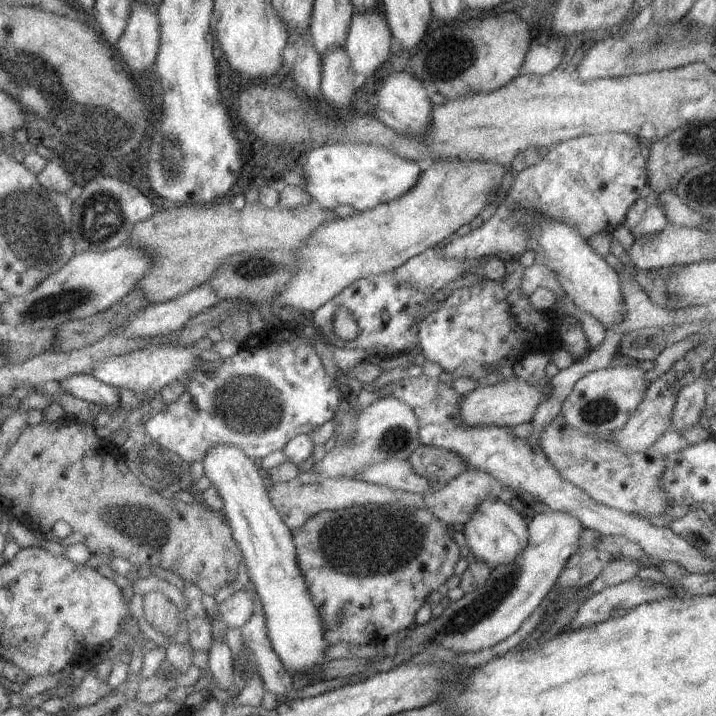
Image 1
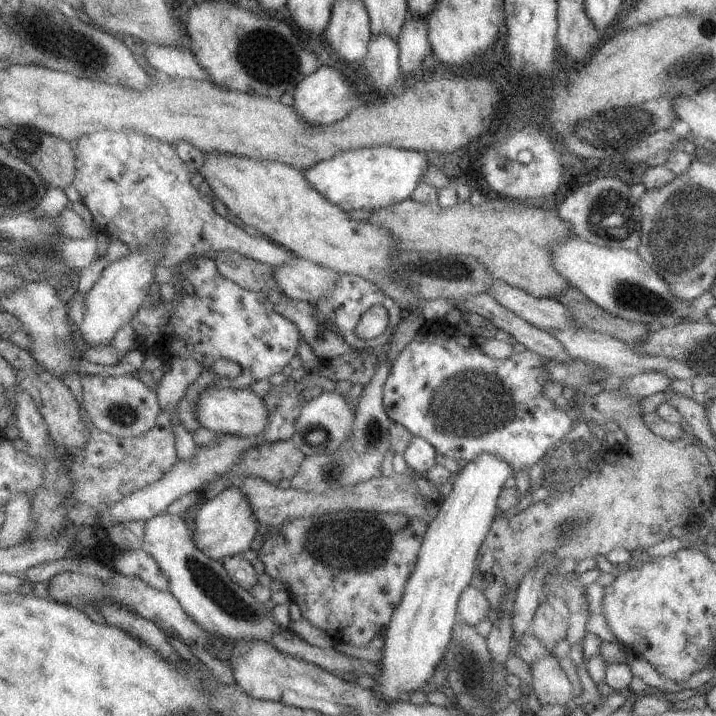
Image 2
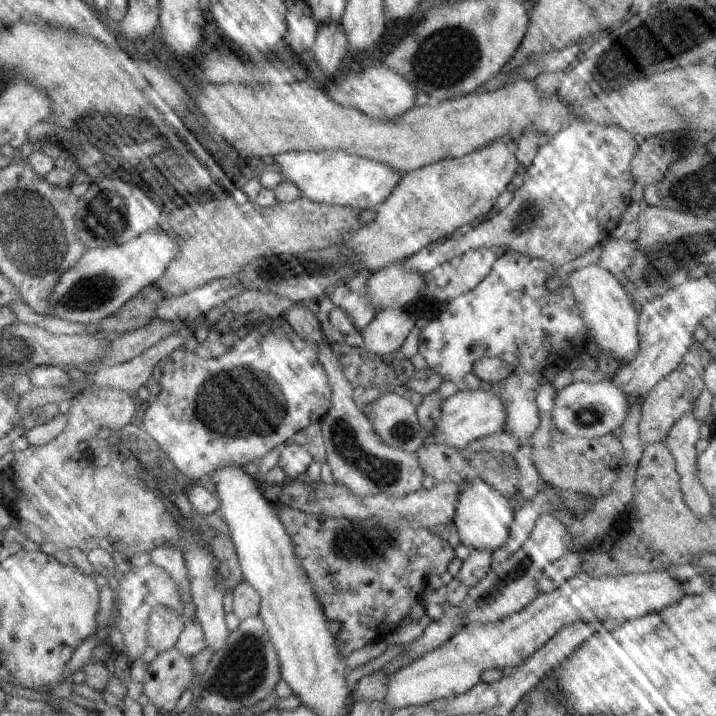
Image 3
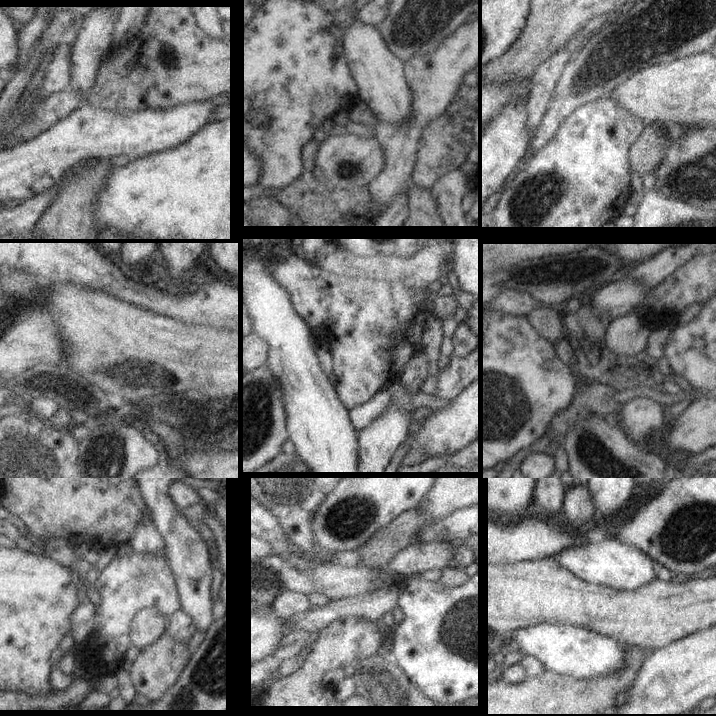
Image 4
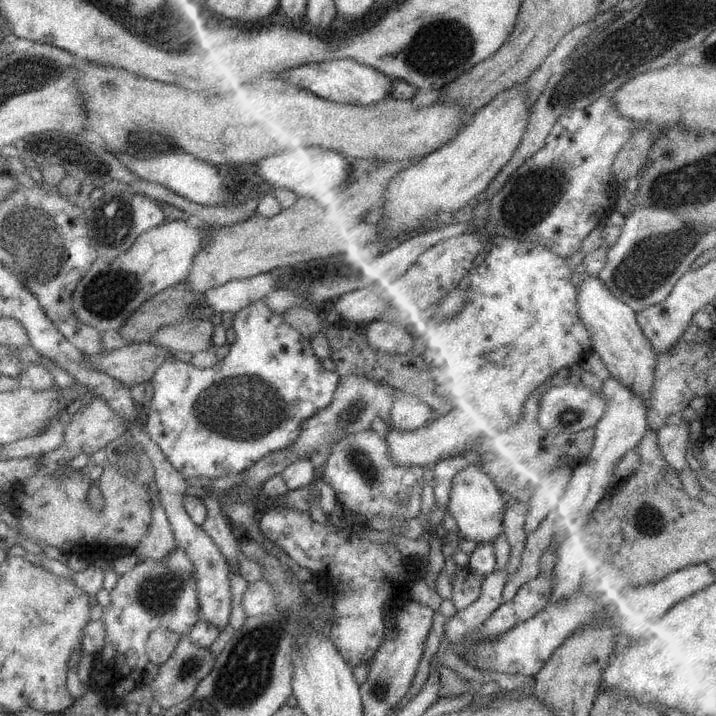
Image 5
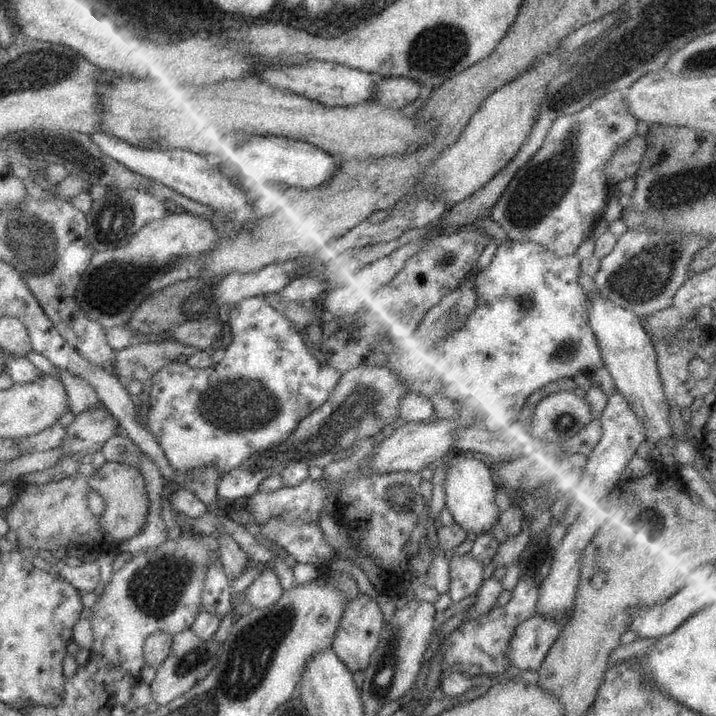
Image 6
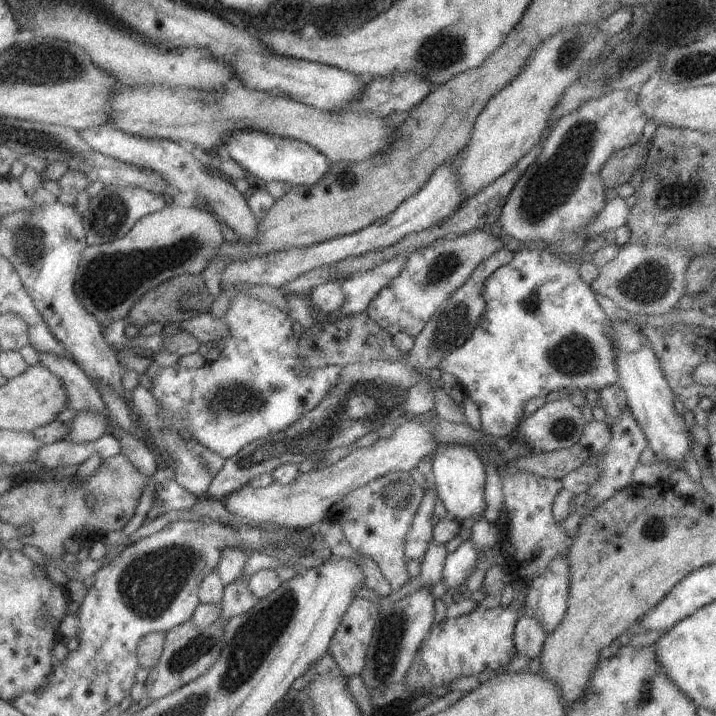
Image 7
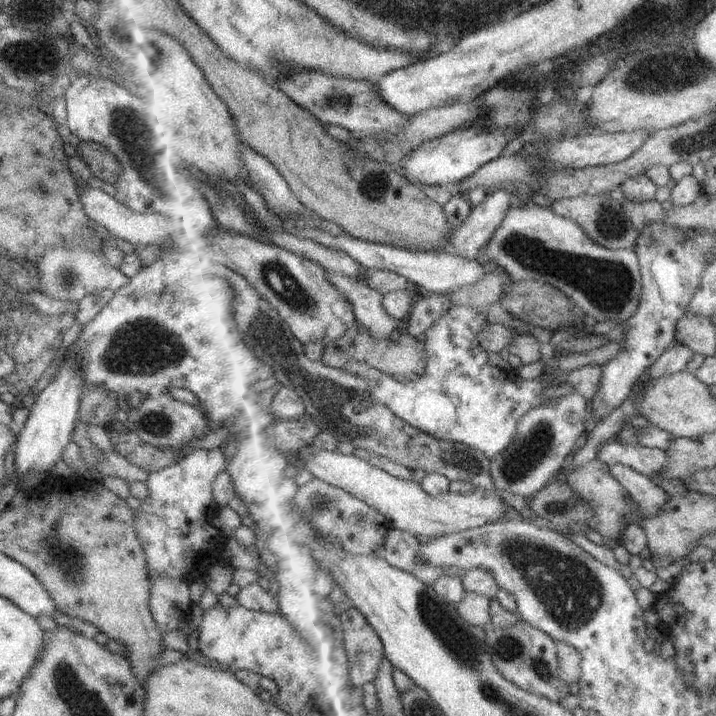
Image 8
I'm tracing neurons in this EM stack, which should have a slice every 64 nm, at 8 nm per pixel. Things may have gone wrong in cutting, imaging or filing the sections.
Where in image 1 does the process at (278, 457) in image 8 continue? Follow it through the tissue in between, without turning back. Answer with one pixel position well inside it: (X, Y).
(496, 535)

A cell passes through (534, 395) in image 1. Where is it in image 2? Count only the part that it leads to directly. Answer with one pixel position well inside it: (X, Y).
(241, 413)

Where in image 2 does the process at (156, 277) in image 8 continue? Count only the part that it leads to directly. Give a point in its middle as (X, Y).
(218, 320)

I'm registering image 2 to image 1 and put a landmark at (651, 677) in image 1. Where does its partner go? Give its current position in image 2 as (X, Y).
(64, 677)

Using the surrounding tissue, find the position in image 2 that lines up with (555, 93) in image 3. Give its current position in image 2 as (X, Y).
(160, 93)

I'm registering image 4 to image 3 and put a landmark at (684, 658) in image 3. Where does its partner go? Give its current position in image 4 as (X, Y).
(197, 187)

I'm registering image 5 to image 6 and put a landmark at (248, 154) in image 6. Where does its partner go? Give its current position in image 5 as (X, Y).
(261, 163)

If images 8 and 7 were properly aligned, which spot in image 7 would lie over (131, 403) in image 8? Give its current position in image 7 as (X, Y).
(582, 410)

